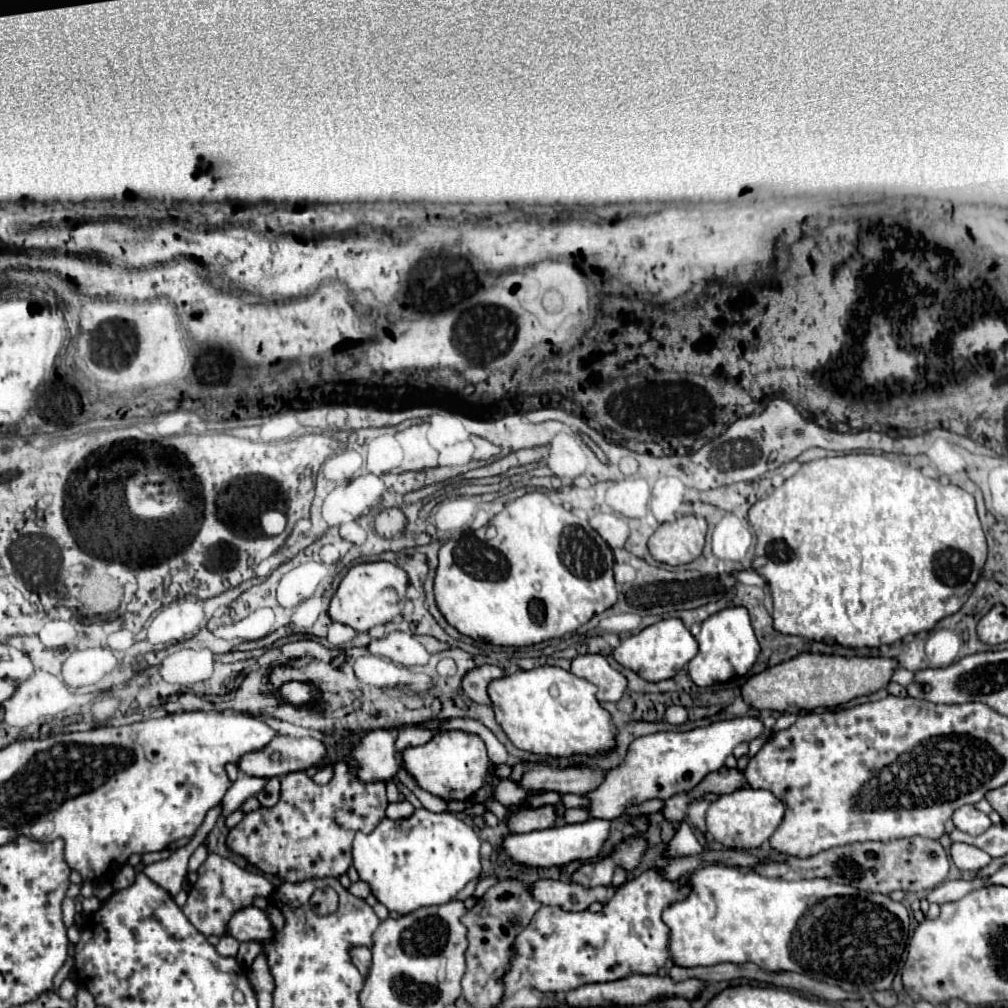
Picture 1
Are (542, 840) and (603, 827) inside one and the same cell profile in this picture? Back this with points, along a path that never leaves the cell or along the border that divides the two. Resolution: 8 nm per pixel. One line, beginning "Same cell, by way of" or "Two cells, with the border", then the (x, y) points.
Same cell, by way of (542, 839), (577, 836)

